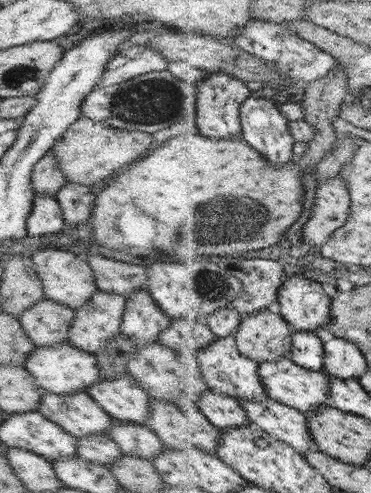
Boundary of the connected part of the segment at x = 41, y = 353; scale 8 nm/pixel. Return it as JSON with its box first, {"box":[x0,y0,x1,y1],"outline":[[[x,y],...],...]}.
{"box":[25,341,101,395],"outline":[[[62,341],[50,348],[35,347],[34,352],[25,360],[25,369],[35,377],[44,390],[56,395],[87,391],[87,389],[101,381],[100,369],[94,354],[76,348],[72,343]]]}

